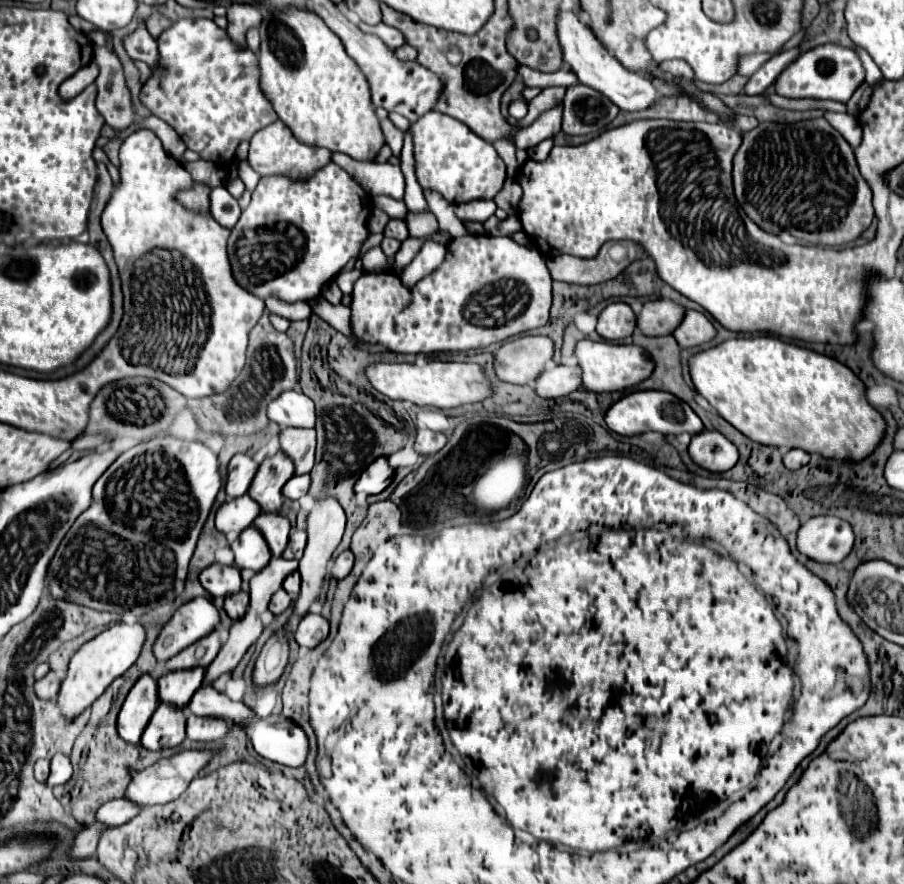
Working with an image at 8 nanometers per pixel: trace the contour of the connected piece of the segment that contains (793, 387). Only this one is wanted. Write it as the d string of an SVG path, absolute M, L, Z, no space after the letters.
M772 336L734 338L710 350L698 352L690 360L690 374L696 390L720 412L724 420L728 420L750 440L766 446L806 448L808 454L860 462L878 448L886 434L886 420L876 408L870 406L866 400L864 382L848 366Z

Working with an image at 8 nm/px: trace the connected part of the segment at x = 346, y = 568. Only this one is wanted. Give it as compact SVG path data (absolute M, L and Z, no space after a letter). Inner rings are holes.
M344 550L344 552L336 558L334 568L332 568L332 572L330 572L330 574L332 574L334 578L342 580L346 574L350 574L352 566L354 566L354 554L352 554L350 550Z

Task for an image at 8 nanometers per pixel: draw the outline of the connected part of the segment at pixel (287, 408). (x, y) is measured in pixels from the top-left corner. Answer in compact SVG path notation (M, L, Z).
M282 392L278 400L268 404L268 418L276 422L281 429L284 427L314 428L316 424L316 408L314 402L298 392Z

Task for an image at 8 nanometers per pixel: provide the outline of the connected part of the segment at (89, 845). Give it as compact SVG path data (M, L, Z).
M94 822L90 828L82 830L78 836L76 836L76 846L72 848L72 856L74 858L86 858L86 856L92 856L96 852L96 846L98 846L98 840L100 840L100 832L108 830L106 824L102 822Z

